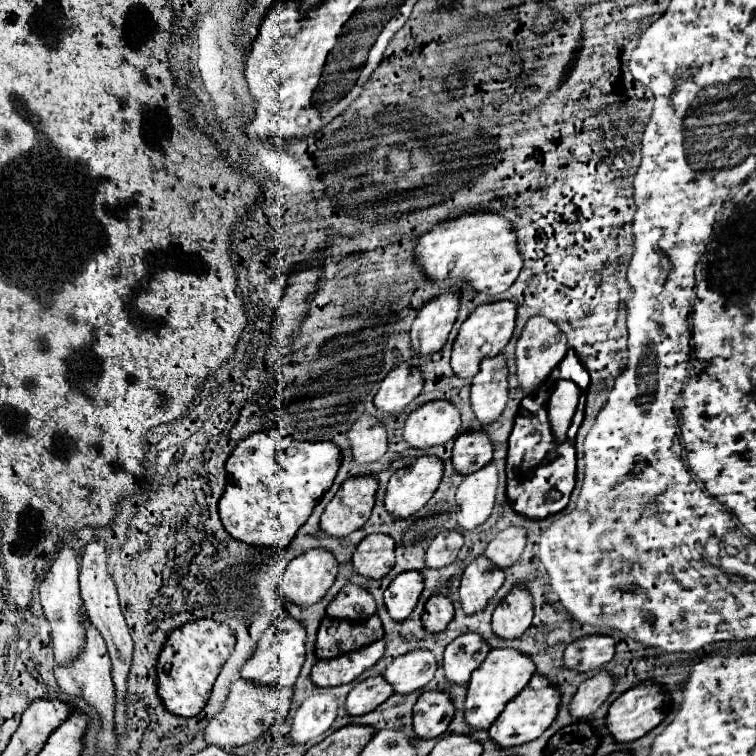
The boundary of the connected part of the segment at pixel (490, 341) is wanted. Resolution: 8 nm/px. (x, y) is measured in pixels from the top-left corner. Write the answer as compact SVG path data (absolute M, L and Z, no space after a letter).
M499 300L499 302L487 302L479 304L475 312L461 324L457 340L453 344L451 354L451 368L455 370L457 378L473 378L479 372L479 362L487 356L497 356L509 342L517 318L517 306L511 300Z

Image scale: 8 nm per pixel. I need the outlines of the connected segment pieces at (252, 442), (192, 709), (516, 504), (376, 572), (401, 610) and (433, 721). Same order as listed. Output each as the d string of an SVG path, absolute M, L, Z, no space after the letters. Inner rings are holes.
M276 428L247 436L237 444L227 460L227 486L219 500L219 516L223 526L237 540L251 546L285 548L295 532L307 522L321 496L331 488L343 456L333 442L299 442L282 436Z
M201 618L171 632L159 656L159 696L165 708L177 716L197 716L211 696L213 684L235 648L235 632L227 624Z
M573 350L567 352L567 356L553 368L547 382L537 388L537 392L523 398L521 408L515 418L513 432L509 436L509 454L507 454L507 498L517 514L525 514L529 518L541 520L555 512L561 512L571 496L571 490L575 488L575 472L577 472L577 458L575 458L575 434L579 430L579 424L583 420L583 404L585 404L585 390L589 386L589 372L577 358ZM557 380L573 380L579 390L583 390L581 404L577 408L577 414L573 418L573 424L567 432L565 442L555 442L551 422L547 416L547 400L555 388ZM551 490L561 492L559 500L547 500L547 494Z
M369 534L353 554L353 566L361 576L383 578L395 564L395 542L389 534Z
M417 570L401 572L385 590L385 604L395 620L405 620L423 592L423 574Z
M423 692L415 704L415 732L419 738L437 738L441 736L449 722L455 716L453 696L449 692Z

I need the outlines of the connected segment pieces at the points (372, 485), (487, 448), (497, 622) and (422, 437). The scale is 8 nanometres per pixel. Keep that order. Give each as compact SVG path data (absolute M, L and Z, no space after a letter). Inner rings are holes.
M363 474L363 476L351 476L351 478L347 478L341 484L341 488L337 490L335 498L325 508L325 512L321 516L321 530L325 534L337 536L337 538L345 538L353 530L359 530L367 522L367 518L371 516L377 488L379 488L379 480L373 474Z
M467 430L455 438L453 464L463 476L483 468L483 464L491 462L491 456L493 456L493 444L483 430L479 432Z
M515 586L493 612L493 630L501 638L519 638L533 620L533 598L527 588Z
M429 400L419 404L407 418L403 438L413 448L443 446L461 430L461 412L447 400Z

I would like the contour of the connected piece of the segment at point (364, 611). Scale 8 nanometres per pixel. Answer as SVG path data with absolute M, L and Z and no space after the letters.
M347 584L327 606L327 616L345 620L367 620L367 616L373 616L375 610L377 604L369 590L357 584Z

